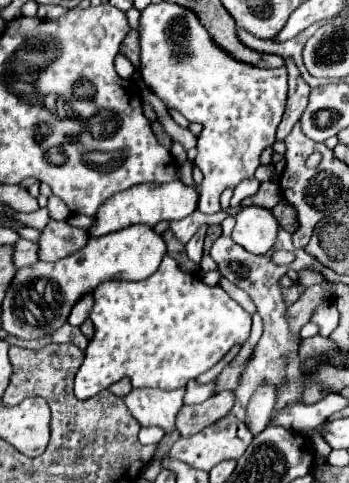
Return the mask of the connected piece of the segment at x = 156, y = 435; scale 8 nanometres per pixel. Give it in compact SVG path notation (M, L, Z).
M141 427L138 434L139 441L143 445L156 444L164 436L164 430L159 427Z

